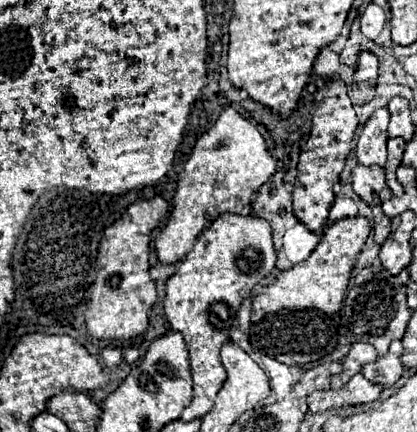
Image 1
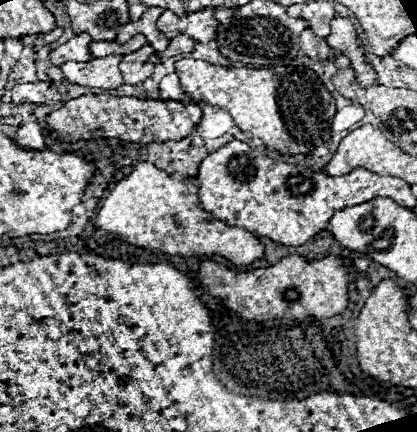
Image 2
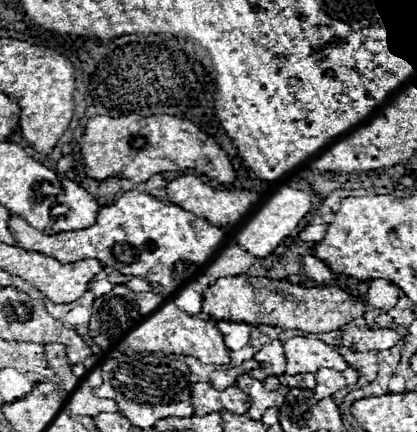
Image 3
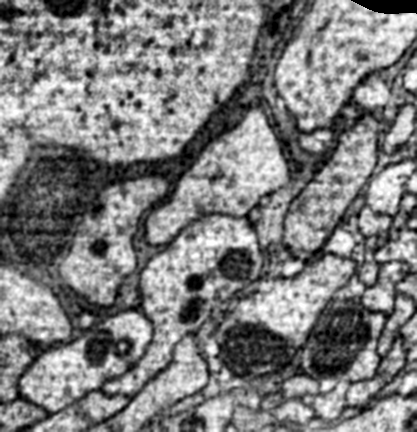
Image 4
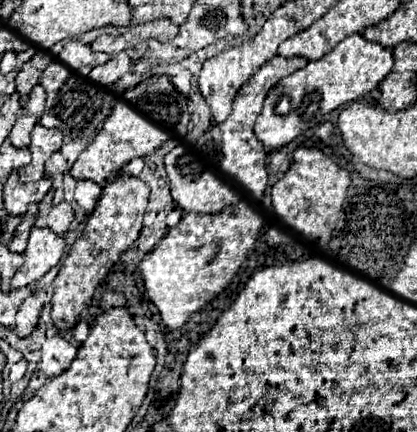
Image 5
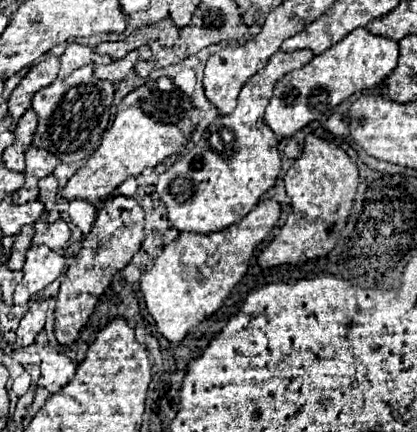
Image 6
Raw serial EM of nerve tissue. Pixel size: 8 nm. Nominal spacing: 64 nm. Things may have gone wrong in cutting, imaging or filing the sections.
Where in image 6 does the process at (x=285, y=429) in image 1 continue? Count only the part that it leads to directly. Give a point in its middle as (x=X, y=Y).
(x=217, y=20)

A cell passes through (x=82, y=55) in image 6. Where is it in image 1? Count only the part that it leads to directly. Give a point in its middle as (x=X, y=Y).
(x=386, y=369)

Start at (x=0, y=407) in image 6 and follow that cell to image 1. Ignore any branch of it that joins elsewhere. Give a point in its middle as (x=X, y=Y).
(x=405, y=22)

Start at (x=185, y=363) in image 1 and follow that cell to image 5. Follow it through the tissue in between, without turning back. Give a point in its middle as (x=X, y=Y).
(x=355, y=69)

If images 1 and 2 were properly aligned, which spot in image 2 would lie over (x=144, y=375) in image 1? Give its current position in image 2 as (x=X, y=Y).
(x=378, y=243)

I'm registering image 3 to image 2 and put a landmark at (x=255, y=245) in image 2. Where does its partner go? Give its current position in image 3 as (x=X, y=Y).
(x=173, y=196)

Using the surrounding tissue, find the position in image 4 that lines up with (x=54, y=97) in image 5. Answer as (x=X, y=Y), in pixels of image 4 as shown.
(x=368, y=339)

